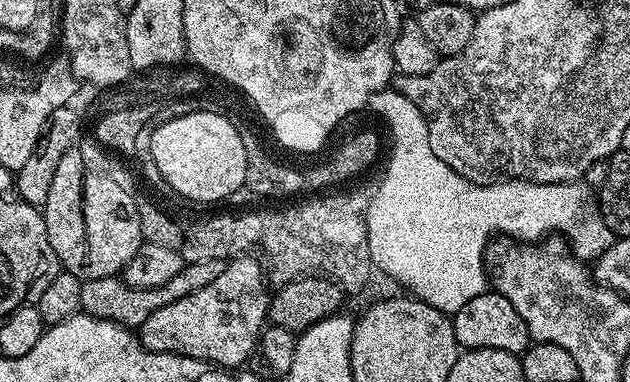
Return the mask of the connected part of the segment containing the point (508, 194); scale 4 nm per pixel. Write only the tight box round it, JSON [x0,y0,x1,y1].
[367,88,613,316]

